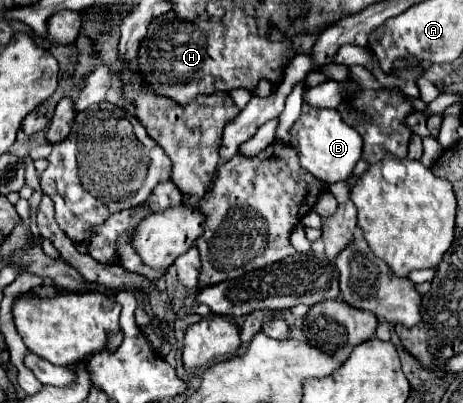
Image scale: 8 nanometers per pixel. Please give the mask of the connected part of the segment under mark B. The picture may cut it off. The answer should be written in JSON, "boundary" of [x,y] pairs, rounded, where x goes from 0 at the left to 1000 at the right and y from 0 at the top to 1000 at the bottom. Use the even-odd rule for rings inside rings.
{"boundary":[[[654,256],[650,290],[633,305],[633,320],[624,320],[629,360],[637,365],[650,414],[676,429],[685,444],[715,454],[741,449],[758,434],[767,404],[780,395],[780,340],[775,330],[749,310],[728,270],[685,270],[663,256]]]}

